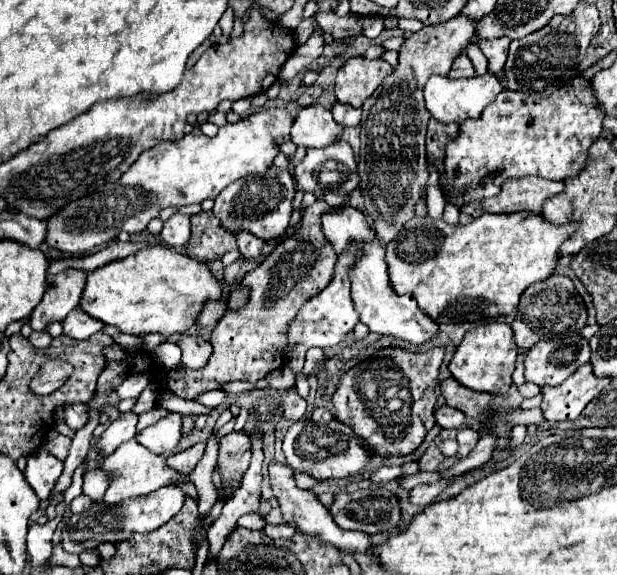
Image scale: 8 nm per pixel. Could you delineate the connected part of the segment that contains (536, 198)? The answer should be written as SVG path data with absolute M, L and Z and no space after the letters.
M525 176L517 180L507 180L499 192L499 196L475 200L461 208L461 224L469 224L473 218L477 218L483 212L541 212L547 198L557 196L557 192L563 192L565 184L555 180L543 180L537 176Z

